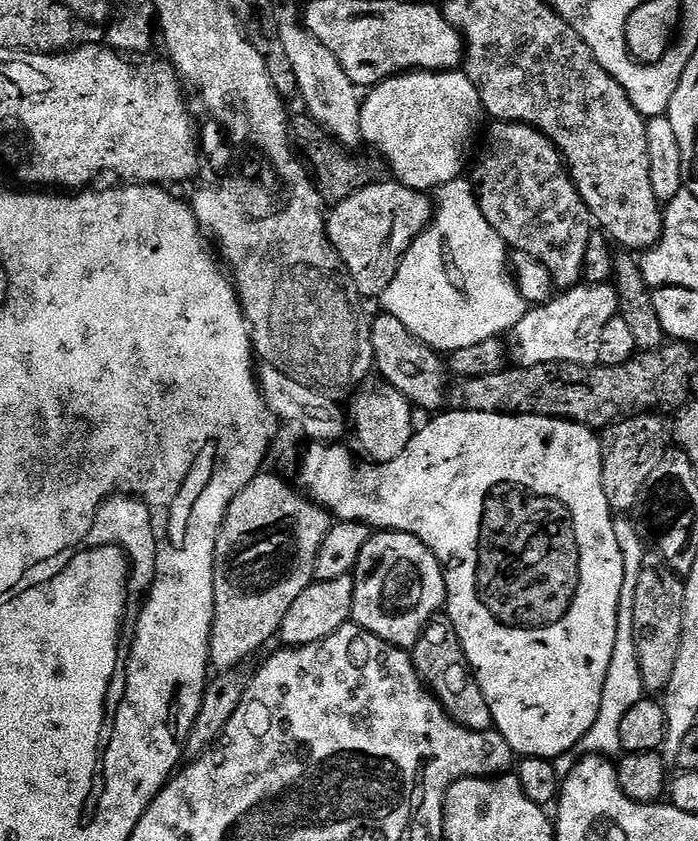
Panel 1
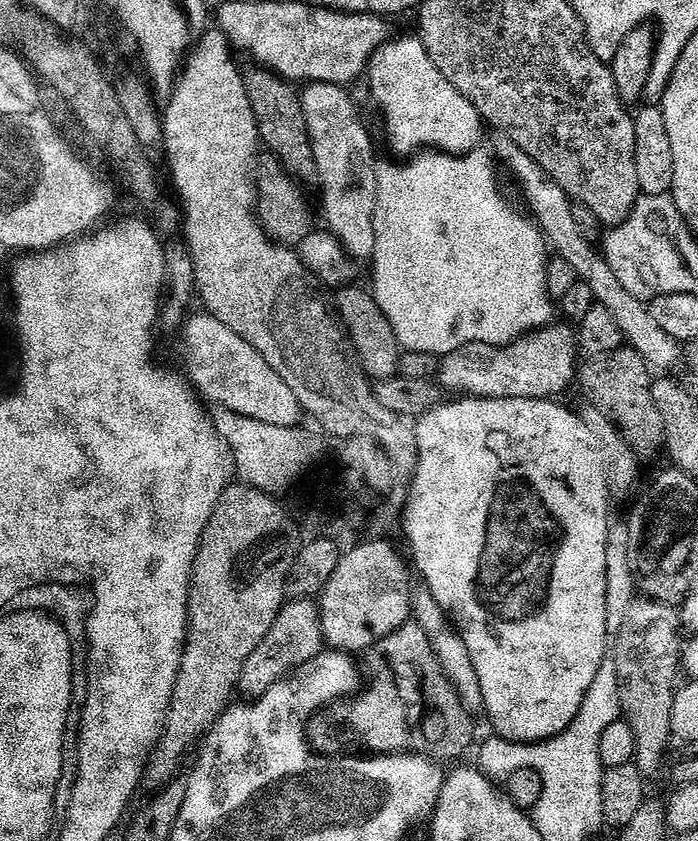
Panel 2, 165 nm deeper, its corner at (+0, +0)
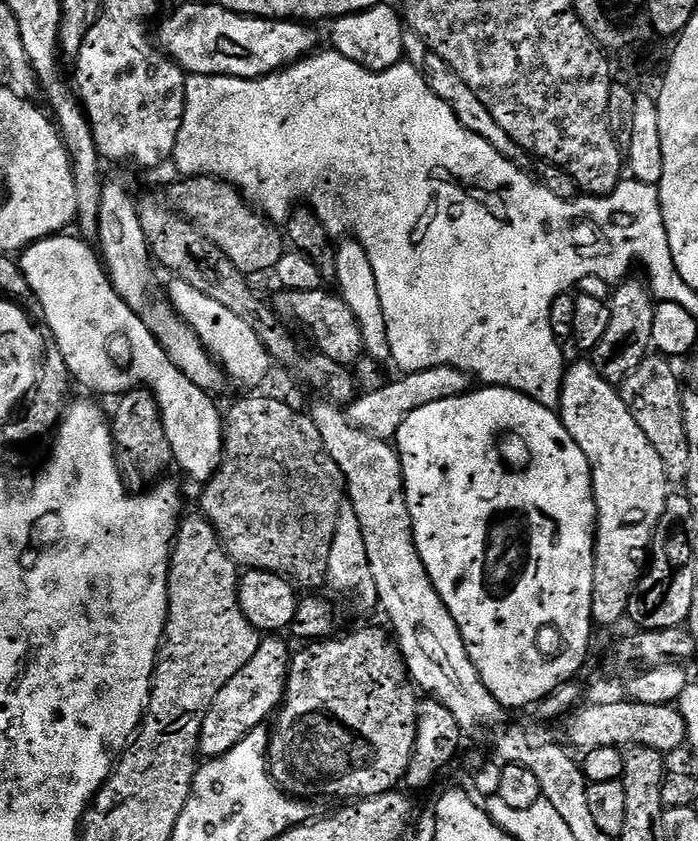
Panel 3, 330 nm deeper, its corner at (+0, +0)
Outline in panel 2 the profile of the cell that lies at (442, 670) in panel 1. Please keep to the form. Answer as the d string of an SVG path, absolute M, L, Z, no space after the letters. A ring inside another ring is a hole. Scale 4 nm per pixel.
M409 622L401 626L398 630L394 630L394 634L382 638L373 648L368 649L366 659L368 659L368 672L366 668L366 687L351 698L341 698L329 704L328 707L321 708L320 711L315 712L314 715L312 715L312 719L309 720L308 742L313 752L324 758L344 758L349 754L408 754L413 752L421 756L435 758L440 762L445 762L444 760L458 759L472 743L472 747L477 743L478 735L476 736L476 728L472 725L473 713L461 702L458 698L458 694L454 690L454 686L444 676L444 671L440 669L440 664L436 661L436 655L432 652L430 638L426 632L422 630L420 624Z

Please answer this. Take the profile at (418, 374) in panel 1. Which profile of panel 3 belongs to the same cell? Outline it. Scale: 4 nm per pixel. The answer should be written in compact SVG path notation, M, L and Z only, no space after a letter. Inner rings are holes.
M323 287L318 290L306 290L305 292L277 291L274 307L285 321L293 325L301 324L306 331L312 332L311 343L326 358L334 358L334 362L345 366L355 365L362 355L364 343L362 334L358 330L358 322L354 314L350 314L350 306L335 291L327 292Z

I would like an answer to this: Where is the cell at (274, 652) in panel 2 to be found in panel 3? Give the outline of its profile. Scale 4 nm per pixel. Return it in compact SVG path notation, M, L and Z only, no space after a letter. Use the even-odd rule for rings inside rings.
M268 634L261 639L258 650L254 653L254 658L218 690L218 698L206 710L206 718L202 722L200 731L199 755L204 758L221 756L226 754L246 734L250 734L255 728L261 727L265 723L264 719L268 715L279 709L284 702L284 688L288 684L288 666L290 663L290 651L288 644L276 634Z

